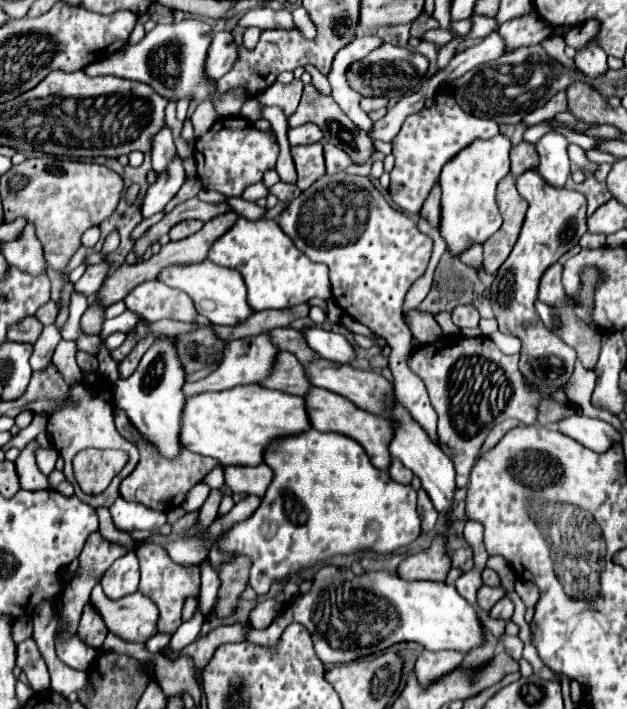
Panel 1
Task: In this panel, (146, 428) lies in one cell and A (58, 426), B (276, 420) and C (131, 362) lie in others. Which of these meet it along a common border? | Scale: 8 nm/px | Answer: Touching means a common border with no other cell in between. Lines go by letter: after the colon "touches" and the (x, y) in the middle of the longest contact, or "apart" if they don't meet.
A: touches (112, 396)
B: touches (180, 420)
C: touches (139, 361)

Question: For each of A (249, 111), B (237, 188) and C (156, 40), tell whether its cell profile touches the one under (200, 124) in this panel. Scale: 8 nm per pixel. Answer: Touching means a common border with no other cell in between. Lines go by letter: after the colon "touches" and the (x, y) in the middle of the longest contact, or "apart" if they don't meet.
A: apart
B: touches (208, 130)
C: touches (212, 105)

